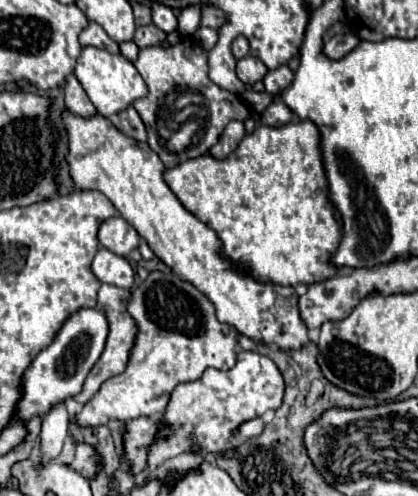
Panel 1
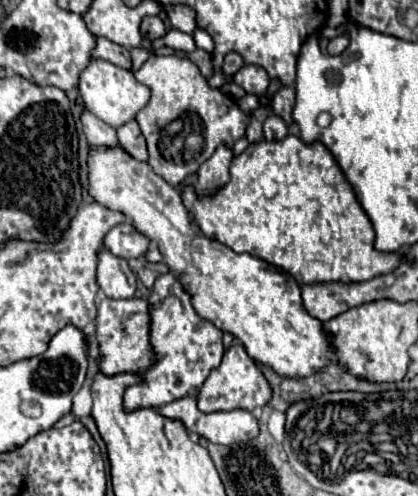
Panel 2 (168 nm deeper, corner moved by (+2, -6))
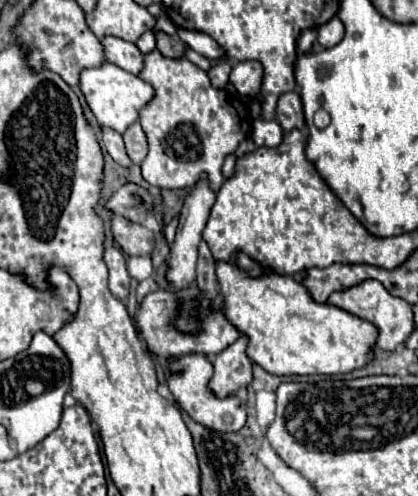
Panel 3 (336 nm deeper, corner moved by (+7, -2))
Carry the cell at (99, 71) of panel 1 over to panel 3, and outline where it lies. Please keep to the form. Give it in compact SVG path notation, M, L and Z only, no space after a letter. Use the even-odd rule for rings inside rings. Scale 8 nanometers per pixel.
M105 62L99 68L89 68L89 70L81 72L79 88L81 88L91 112L95 114L97 122L119 134L123 134L133 122L139 120L139 110L155 96L155 90L151 84L147 84L145 80L141 80L139 76L135 76L131 72L125 72L123 68L119 68L111 62Z

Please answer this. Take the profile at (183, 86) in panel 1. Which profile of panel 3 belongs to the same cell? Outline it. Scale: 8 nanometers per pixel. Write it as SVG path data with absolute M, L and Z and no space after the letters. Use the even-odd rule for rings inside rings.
M153 50L145 54L145 68L139 74L155 88L155 98L141 110L139 122L149 140L149 154L141 164L143 178L165 190L191 190L201 174L207 174L209 188L217 192L223 184L221 166L225 156L251 134L251 114L225 90L215 90L205 70L187 58L173 60Z

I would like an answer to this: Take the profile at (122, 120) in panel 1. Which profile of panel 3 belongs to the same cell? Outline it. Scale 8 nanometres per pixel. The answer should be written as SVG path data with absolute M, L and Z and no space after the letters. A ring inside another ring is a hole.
M139 122L131 124L127 128L127 132L123 134L123 140L125 140L125 148L127 148L127 154L133 160L133 164L141 164L143 158L147 156L147 148L149 148L141 124Z

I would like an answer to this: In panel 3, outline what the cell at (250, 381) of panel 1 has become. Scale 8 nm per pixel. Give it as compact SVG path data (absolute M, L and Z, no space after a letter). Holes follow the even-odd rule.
M241 336L237 342L233 342L229 348L221 350L213 362L215 374L209 382L209 388L217 396L229 396L237 394L239 388L247 386L251 382L251 366L253 362L247 358L245 348L247 348L249 338Z

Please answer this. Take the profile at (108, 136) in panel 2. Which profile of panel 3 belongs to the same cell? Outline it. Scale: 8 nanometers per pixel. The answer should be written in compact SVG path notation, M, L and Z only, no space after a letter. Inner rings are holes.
M103 128L103 144L105 144L107 152L111 154L111 158L113 158L119 166L129 168L129 166L133 164L131 158L127 156L127 152L125 152L125 146L123 146L123 138L121 138L121 134L117 134L117 132L111 130L111 128Z

